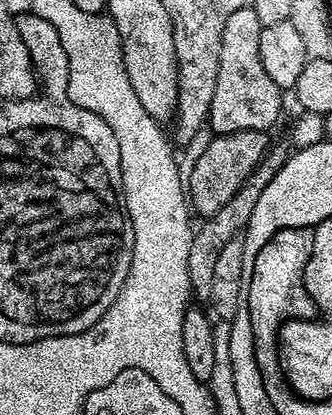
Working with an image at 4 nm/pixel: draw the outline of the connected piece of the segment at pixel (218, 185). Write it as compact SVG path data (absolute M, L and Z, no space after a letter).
M241 130L224 136L215 134L210 138L212 140L204 146L203 153L191 168L191 180L189 176L189 204L203 218L217 214L217 210L237 194L238 188L249 178L269 147L268 133L257 130Z

